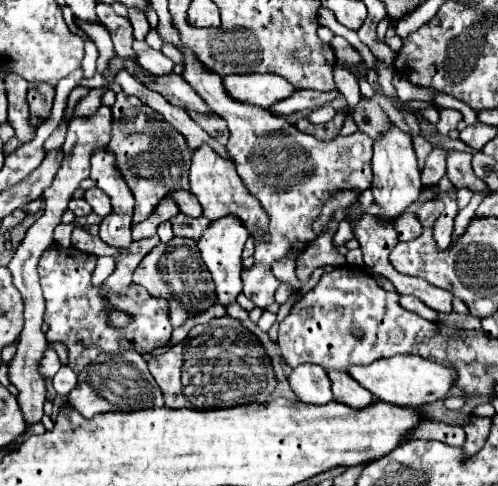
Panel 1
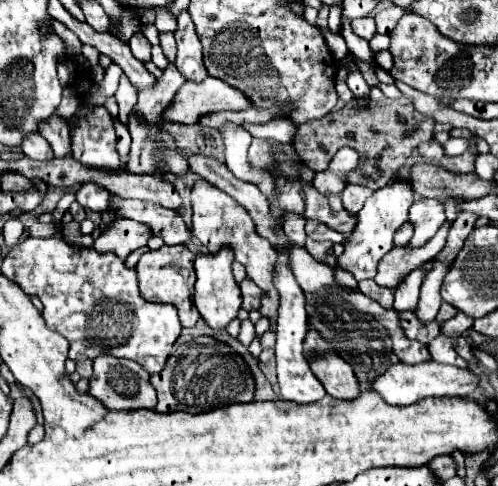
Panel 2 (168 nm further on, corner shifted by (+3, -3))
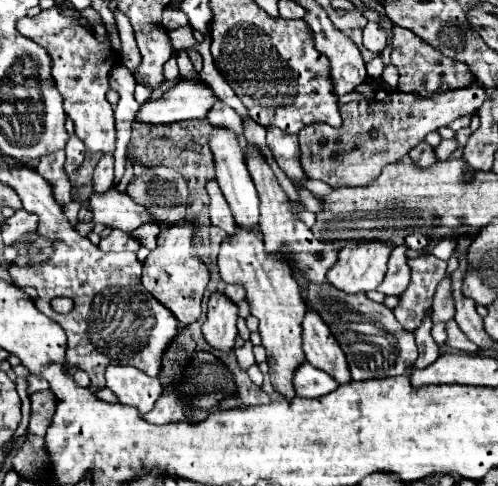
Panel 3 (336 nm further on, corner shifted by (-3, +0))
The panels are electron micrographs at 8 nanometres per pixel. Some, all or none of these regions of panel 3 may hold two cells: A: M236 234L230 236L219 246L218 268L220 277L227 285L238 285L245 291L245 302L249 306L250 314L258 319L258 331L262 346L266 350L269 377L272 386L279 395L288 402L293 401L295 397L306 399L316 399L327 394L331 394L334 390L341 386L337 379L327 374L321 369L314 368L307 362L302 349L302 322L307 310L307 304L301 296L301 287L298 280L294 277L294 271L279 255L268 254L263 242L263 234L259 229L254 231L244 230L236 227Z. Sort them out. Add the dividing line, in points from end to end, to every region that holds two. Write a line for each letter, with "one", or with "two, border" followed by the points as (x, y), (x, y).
A: two, border (306, 361), (293, 374), (292, 382), (297, 396)

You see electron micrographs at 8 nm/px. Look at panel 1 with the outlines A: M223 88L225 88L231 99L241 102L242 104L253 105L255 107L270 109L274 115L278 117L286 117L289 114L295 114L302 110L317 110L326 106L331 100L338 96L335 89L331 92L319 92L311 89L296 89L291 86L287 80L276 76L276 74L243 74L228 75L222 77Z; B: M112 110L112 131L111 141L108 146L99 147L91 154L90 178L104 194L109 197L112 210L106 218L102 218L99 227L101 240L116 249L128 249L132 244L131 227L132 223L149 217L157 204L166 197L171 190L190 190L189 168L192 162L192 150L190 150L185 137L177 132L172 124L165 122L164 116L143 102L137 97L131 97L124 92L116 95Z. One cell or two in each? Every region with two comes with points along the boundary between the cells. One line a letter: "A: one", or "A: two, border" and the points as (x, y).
A: two, border (295, 88), (282, 100), (273, 103), (270, 108)
B: two, border (108, 146), (113, 150), (118, 172), (129, 186), (133, 196), (132, 222)

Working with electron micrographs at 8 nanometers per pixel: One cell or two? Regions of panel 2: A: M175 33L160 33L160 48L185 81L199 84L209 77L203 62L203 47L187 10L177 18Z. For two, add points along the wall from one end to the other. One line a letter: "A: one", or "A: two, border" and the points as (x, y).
A: two, border (174, 34), (176, 54), (173, 62)

